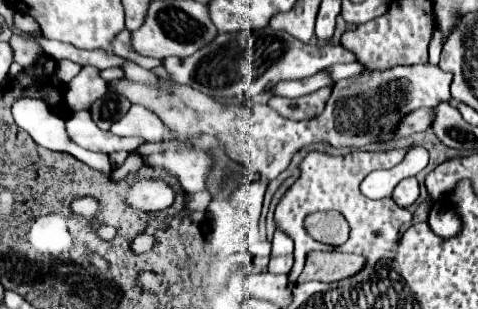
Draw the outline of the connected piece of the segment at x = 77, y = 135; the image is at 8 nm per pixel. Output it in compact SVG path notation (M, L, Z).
M77 111L67 119L67 131L69 137L91 151L99 151L99 153L115 153L115 151L127 151L133 153L137 147L141 147L143 143L147 143L145 139L137 139L137 137L117 137L109 131L101 131L99 127L95 127L89 111Z

